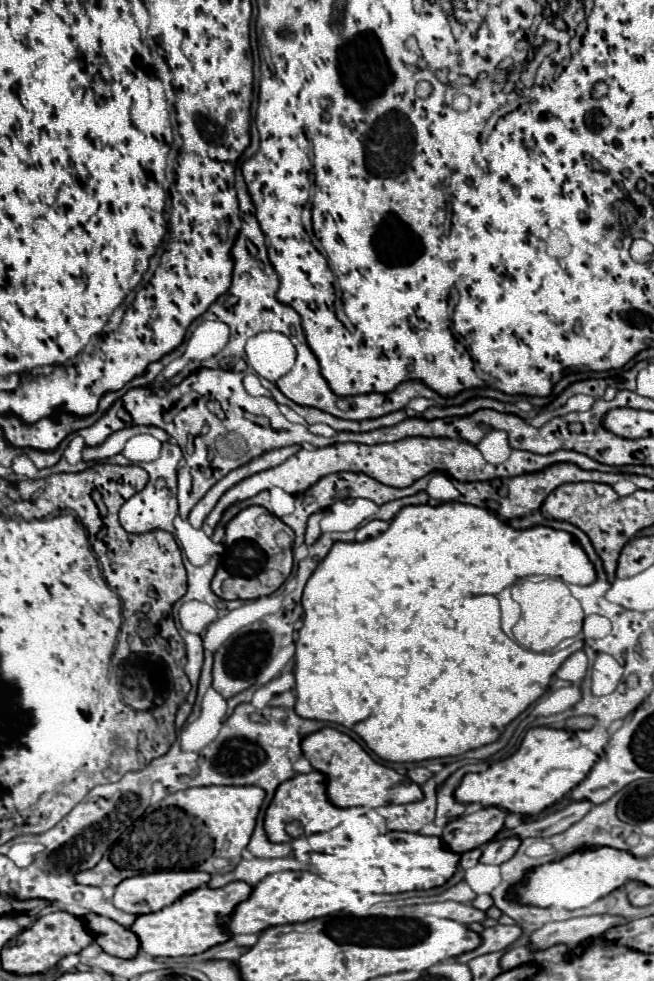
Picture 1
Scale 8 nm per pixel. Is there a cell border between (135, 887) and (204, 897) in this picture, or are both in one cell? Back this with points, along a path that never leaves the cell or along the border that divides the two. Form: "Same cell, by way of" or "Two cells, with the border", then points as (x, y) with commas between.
Two cells, with the border (137, 917), (142, 916), (142, 914), (158, 912), (158, 910), (174, 904), (182, 896), (186, 896), (186, 894), (208, 885)

